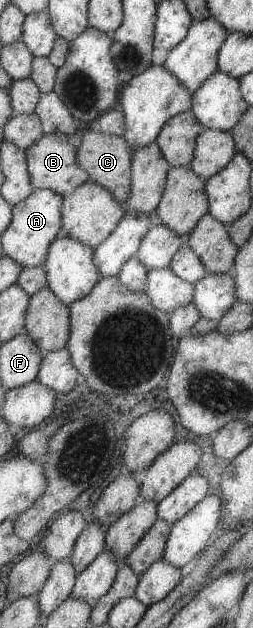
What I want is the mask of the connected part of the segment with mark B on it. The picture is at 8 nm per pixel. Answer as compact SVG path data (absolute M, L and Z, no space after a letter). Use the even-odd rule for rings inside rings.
M64 133L46 134L41 141L34 143L27 150L27 161L35 190L50 189L64 196L91 182L91 176L80 167L76 151L77 148L70 143L70 137Z

